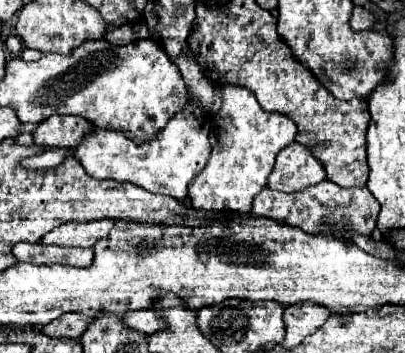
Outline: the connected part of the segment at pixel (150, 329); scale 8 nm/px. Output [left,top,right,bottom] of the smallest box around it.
[124,310,166,334]

